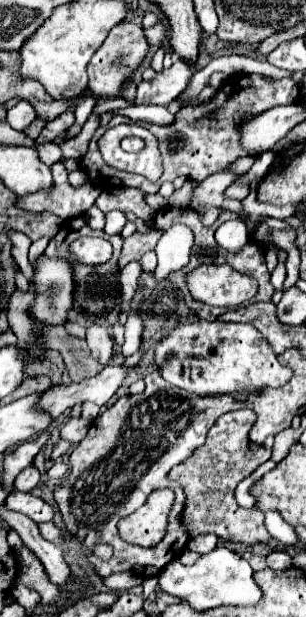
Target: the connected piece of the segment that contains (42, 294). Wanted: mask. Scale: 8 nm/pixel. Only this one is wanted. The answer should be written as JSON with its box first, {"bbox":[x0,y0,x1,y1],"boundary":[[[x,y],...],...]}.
{"bbox":[28,255,74,325],"boundary":[[[38,255],[34,261],[34,275],[30,287],[36,295],[28,313],[32,319],[42,321],[46,325],[64,325],[68,321],[68,311],[74,309],[74,263],[64,257],[46,257]]]}

